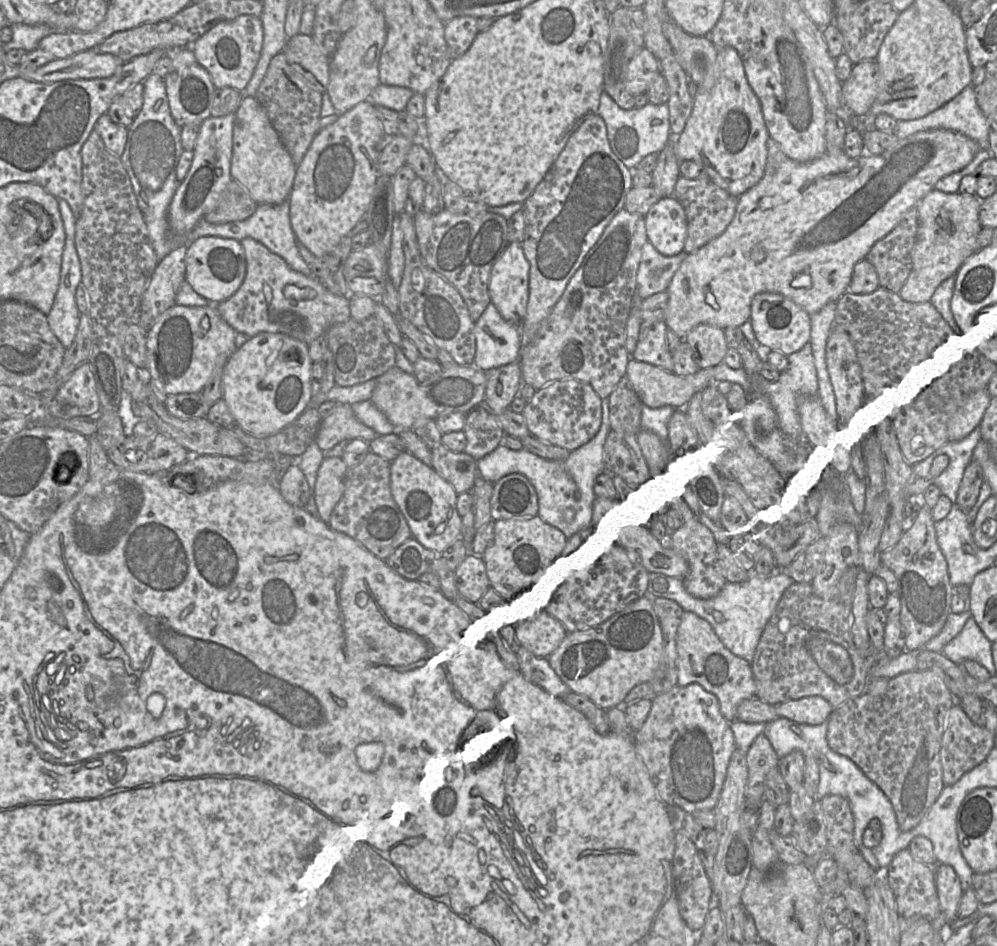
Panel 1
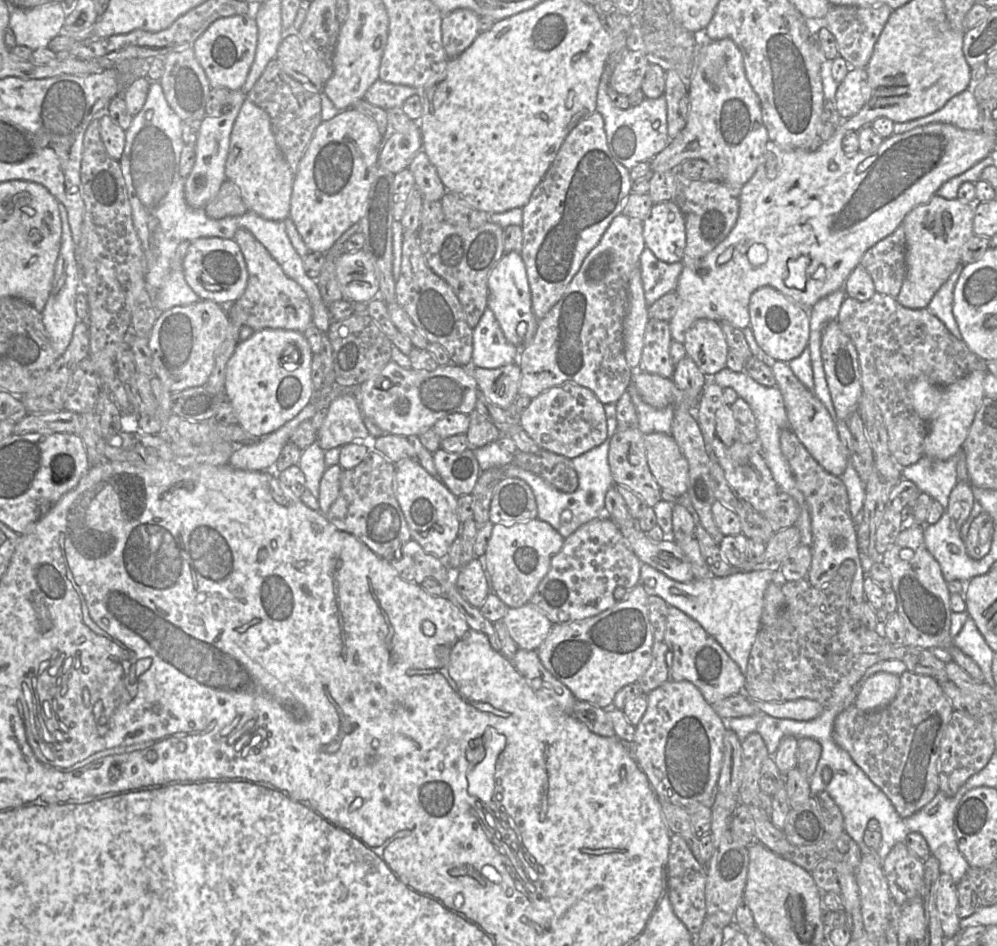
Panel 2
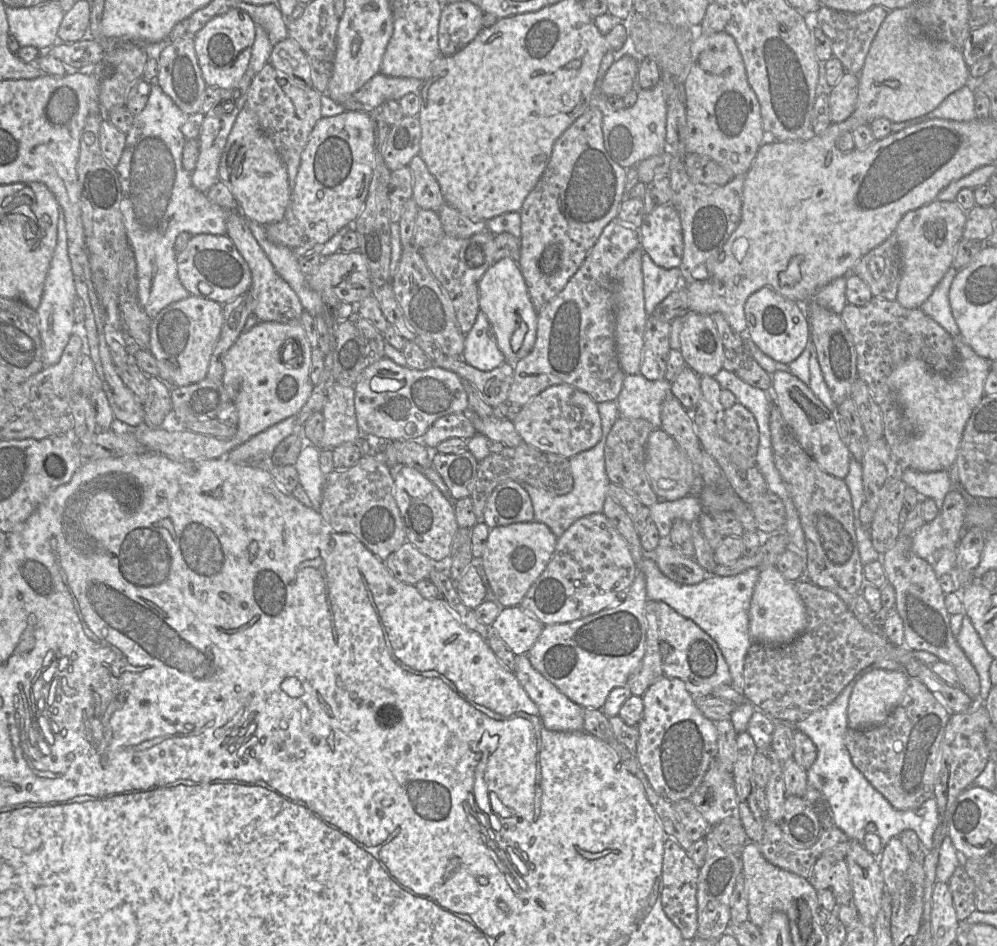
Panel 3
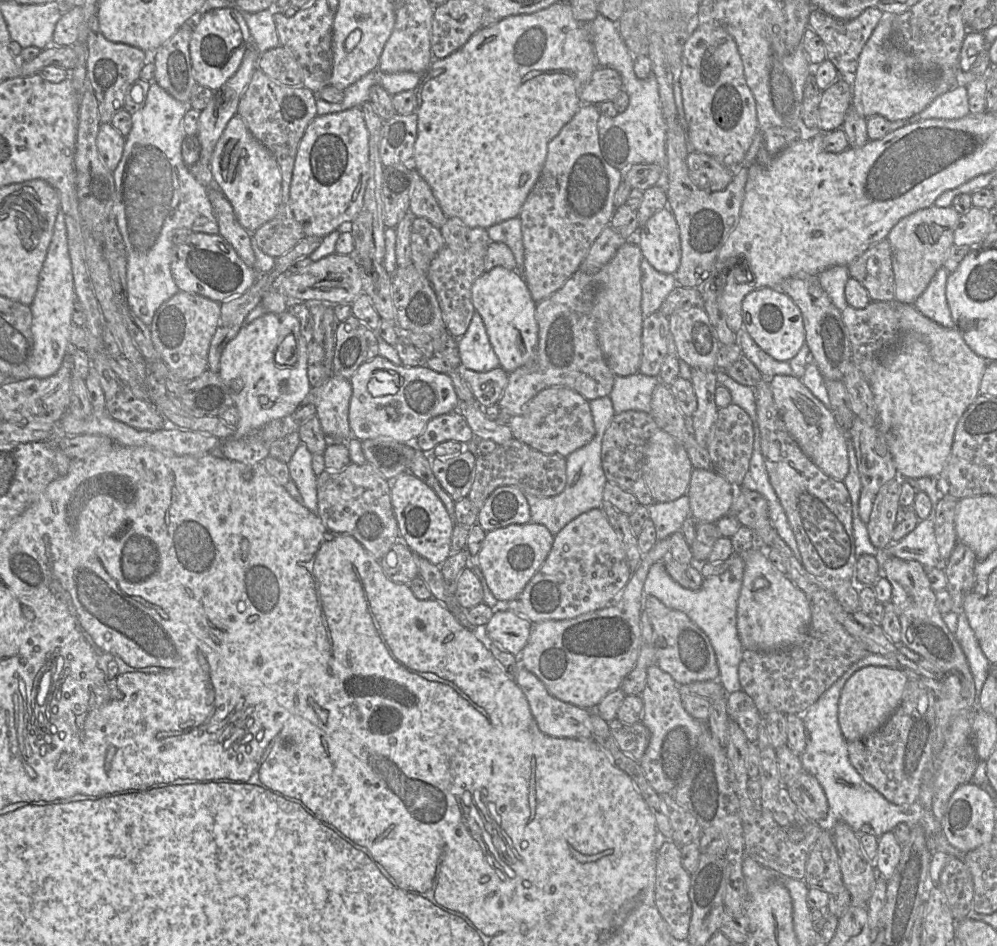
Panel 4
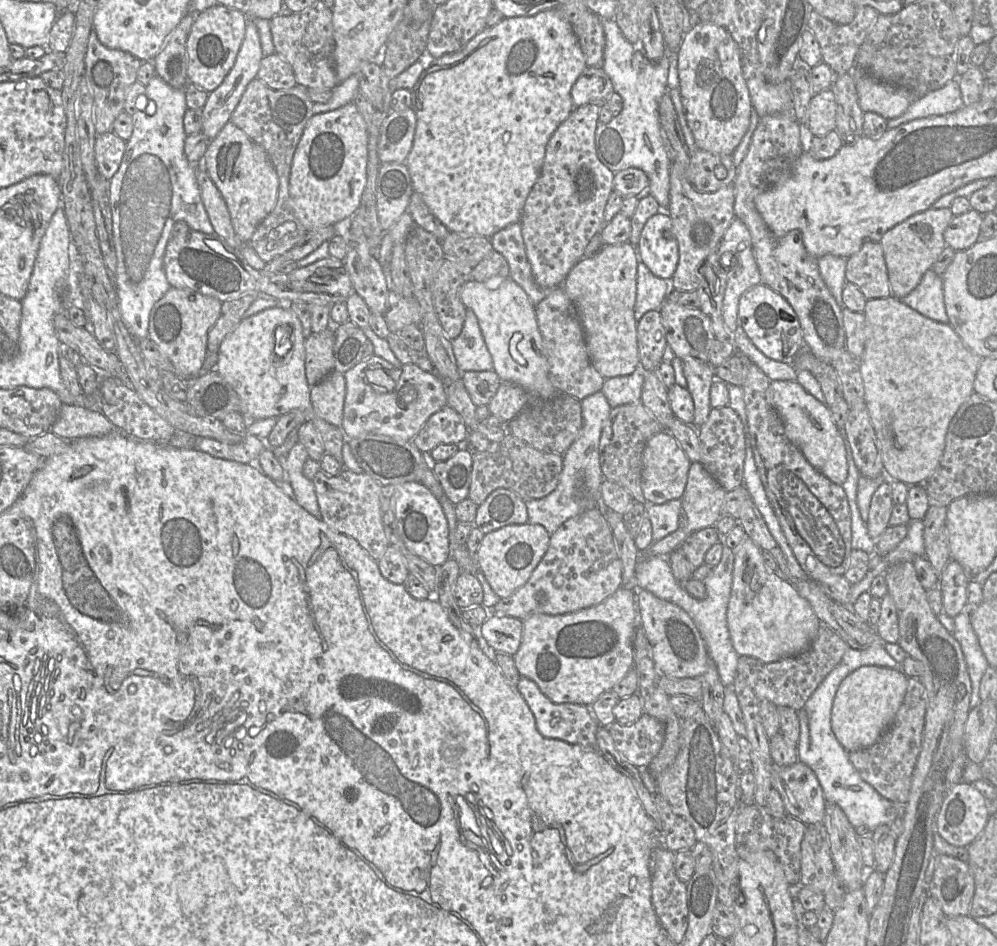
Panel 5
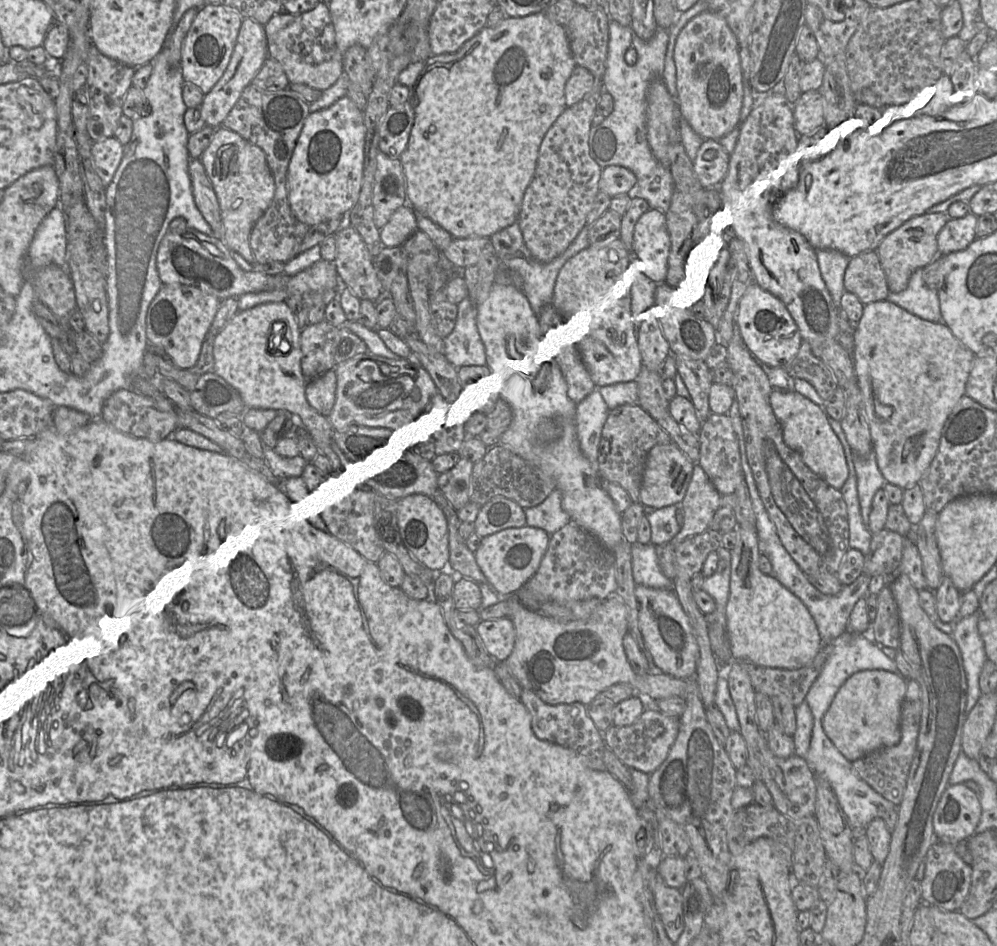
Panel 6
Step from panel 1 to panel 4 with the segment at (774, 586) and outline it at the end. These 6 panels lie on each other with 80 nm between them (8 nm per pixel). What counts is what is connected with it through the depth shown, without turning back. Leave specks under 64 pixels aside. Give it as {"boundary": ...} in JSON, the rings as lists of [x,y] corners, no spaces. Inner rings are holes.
{"boundary":[[[733,553],[729,557],[729,567],[724,573],[704,578],[700,589],[691,590],[673,580],[664,563],[658,561],[650,566],[644,583],[645,595],[654,596],[665,606],[685,613],[708,636],[718,663],[718,681],[728,694],[741,690],[738,667],[744,648],[738,635],[736,619],[744,568],[743,555]]]}

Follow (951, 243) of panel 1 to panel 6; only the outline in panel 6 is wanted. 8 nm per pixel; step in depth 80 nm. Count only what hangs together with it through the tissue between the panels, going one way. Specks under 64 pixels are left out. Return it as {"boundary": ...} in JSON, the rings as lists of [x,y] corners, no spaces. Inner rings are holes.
{"boundary":[[[925,213],[914,216],[883,238],[876,251],[886,275],[890,292],[904,291],[911,275],[934,260],[939,252],[937,236],[949,219],[947,213]]]}

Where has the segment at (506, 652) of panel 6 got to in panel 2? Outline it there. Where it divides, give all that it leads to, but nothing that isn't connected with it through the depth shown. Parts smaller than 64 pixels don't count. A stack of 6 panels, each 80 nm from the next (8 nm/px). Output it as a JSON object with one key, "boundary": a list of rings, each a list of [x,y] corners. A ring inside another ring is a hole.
{"boundary":[[[530,603],[509,608],[502,621],[518,649],[529,651],[537,651],[553,626],[542,611]]]}

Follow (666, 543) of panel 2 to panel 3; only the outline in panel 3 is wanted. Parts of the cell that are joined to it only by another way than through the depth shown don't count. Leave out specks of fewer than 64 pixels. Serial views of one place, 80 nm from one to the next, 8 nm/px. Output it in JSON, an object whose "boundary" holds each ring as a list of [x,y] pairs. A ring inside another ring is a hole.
{"boundary":[[[659,545],[647,553],[661,572],[671,580],[686,585],[698,584],[708,577],[704,568],[692,557],[685,557],[670,545]]]}

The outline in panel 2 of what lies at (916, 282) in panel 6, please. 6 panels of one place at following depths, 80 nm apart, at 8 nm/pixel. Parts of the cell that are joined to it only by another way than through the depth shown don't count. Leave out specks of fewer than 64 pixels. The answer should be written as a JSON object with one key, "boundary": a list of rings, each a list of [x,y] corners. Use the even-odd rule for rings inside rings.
{"boundary":[[[964,264],[959,265],[948,280],[935,293],[931,302],[926,307],[933,315],[939,318],[947,329],[958,339],[962,340],[962,335],[953,315],[953,295],[954,287],[962,272]]]}

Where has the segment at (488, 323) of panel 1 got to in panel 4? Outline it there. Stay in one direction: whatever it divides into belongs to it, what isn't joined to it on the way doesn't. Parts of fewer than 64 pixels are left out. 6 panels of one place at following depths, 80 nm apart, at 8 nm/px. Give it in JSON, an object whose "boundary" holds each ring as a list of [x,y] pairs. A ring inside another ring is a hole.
{"boundary":[[[475,311],[466,333],[457,339],[461,364],[475,372],[488,372],[500,366],[484,322]]]}

